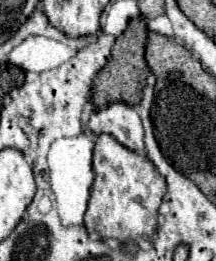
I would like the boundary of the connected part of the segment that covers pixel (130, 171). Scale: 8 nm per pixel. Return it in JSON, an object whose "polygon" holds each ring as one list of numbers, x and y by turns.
{"polygon":[[99,135,95,141,95,153,93,153,93,169,95,169,95,181,91,187,89,205,85,211,85,227,87,231,97,231,101,239,119,239,119,241,133,241,137,237,149,237,157,229,157,209,161,205,161,199,167,191,165,177,153,167,153,163,147,159,147,155,137,155,137,151,129,151,127,147,121,147,113,135]]}

